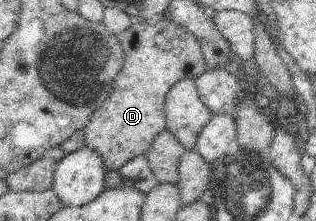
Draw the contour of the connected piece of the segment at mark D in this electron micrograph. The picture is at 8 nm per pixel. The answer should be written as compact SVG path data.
M168 18L137 20L124 35L125 62L115 88L83 128L86 146L102 156L108 172L118 172L127 161L147 153L153 139L166 129L164 104L170 88L184 78L195 80L207 70L200 42Z

